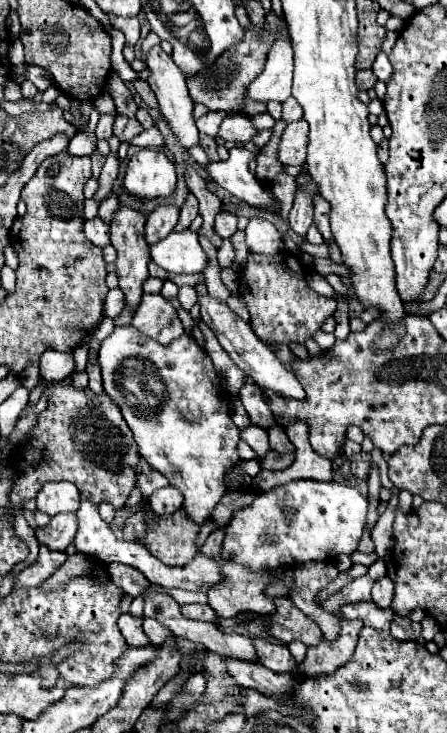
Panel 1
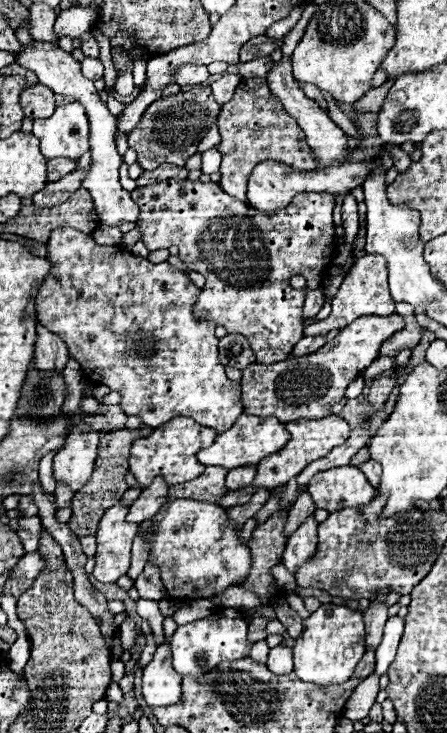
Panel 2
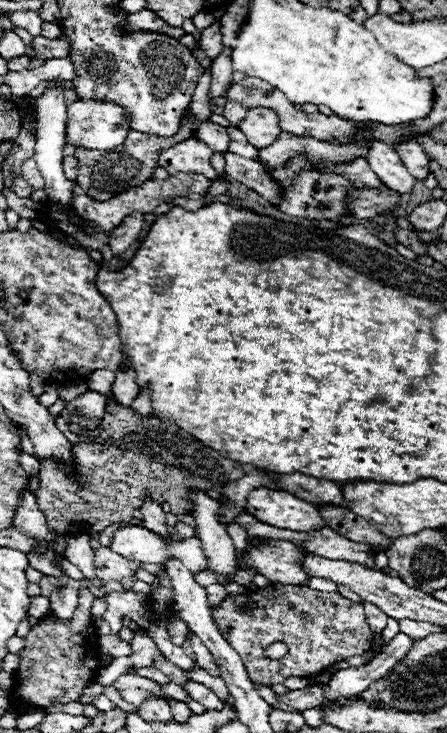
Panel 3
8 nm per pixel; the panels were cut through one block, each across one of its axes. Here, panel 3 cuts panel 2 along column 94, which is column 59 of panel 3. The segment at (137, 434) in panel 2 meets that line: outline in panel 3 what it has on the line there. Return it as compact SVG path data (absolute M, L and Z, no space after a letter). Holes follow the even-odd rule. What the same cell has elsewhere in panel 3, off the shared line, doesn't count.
M114 396L106 402L100 442L72 444L72 456L82 484L66 476L64 466L54 458L44 458L40 460L40 488L36 492L48 526L66 536L100 532L110 524L128 522L132 510L140 508L146 496L158 504L168 504L172 514L188 514L190 488L210 490L214 484L226 486L230 480L246 474L242 464L204 446L170 418L162 420L158 414L142 416L130 406L116 402Z

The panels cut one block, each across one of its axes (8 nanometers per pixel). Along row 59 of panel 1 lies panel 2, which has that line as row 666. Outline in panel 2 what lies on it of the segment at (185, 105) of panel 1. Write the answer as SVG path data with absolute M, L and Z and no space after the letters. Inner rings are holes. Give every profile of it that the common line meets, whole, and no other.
M162 644L156 648L152 662L144 668L142 676L142 694L150 708L172 706L180 702L180 684L182 678L172 668L170 646Z

